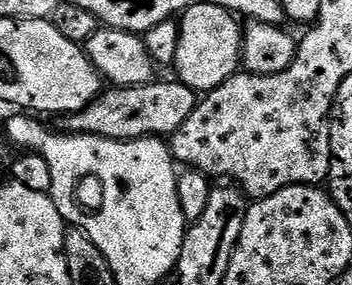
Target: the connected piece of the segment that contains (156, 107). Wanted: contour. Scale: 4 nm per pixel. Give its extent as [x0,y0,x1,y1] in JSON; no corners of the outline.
[60,81,199,139]

